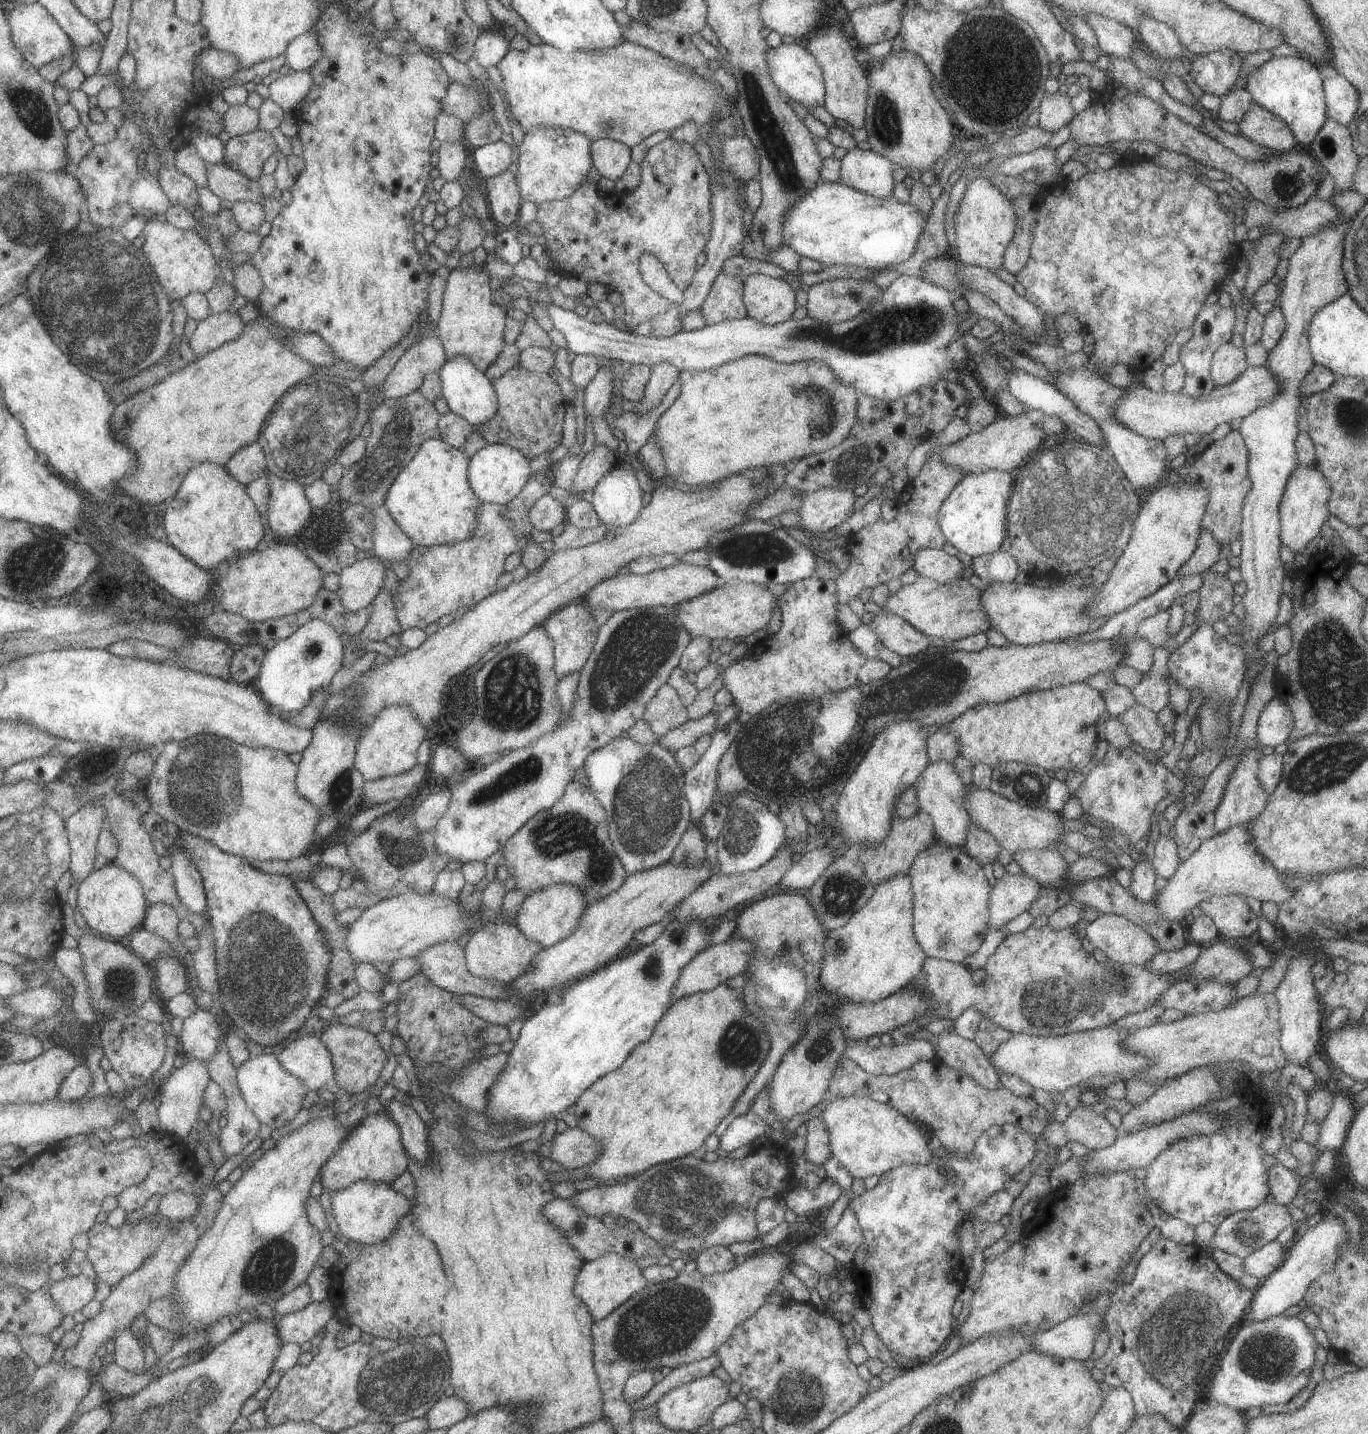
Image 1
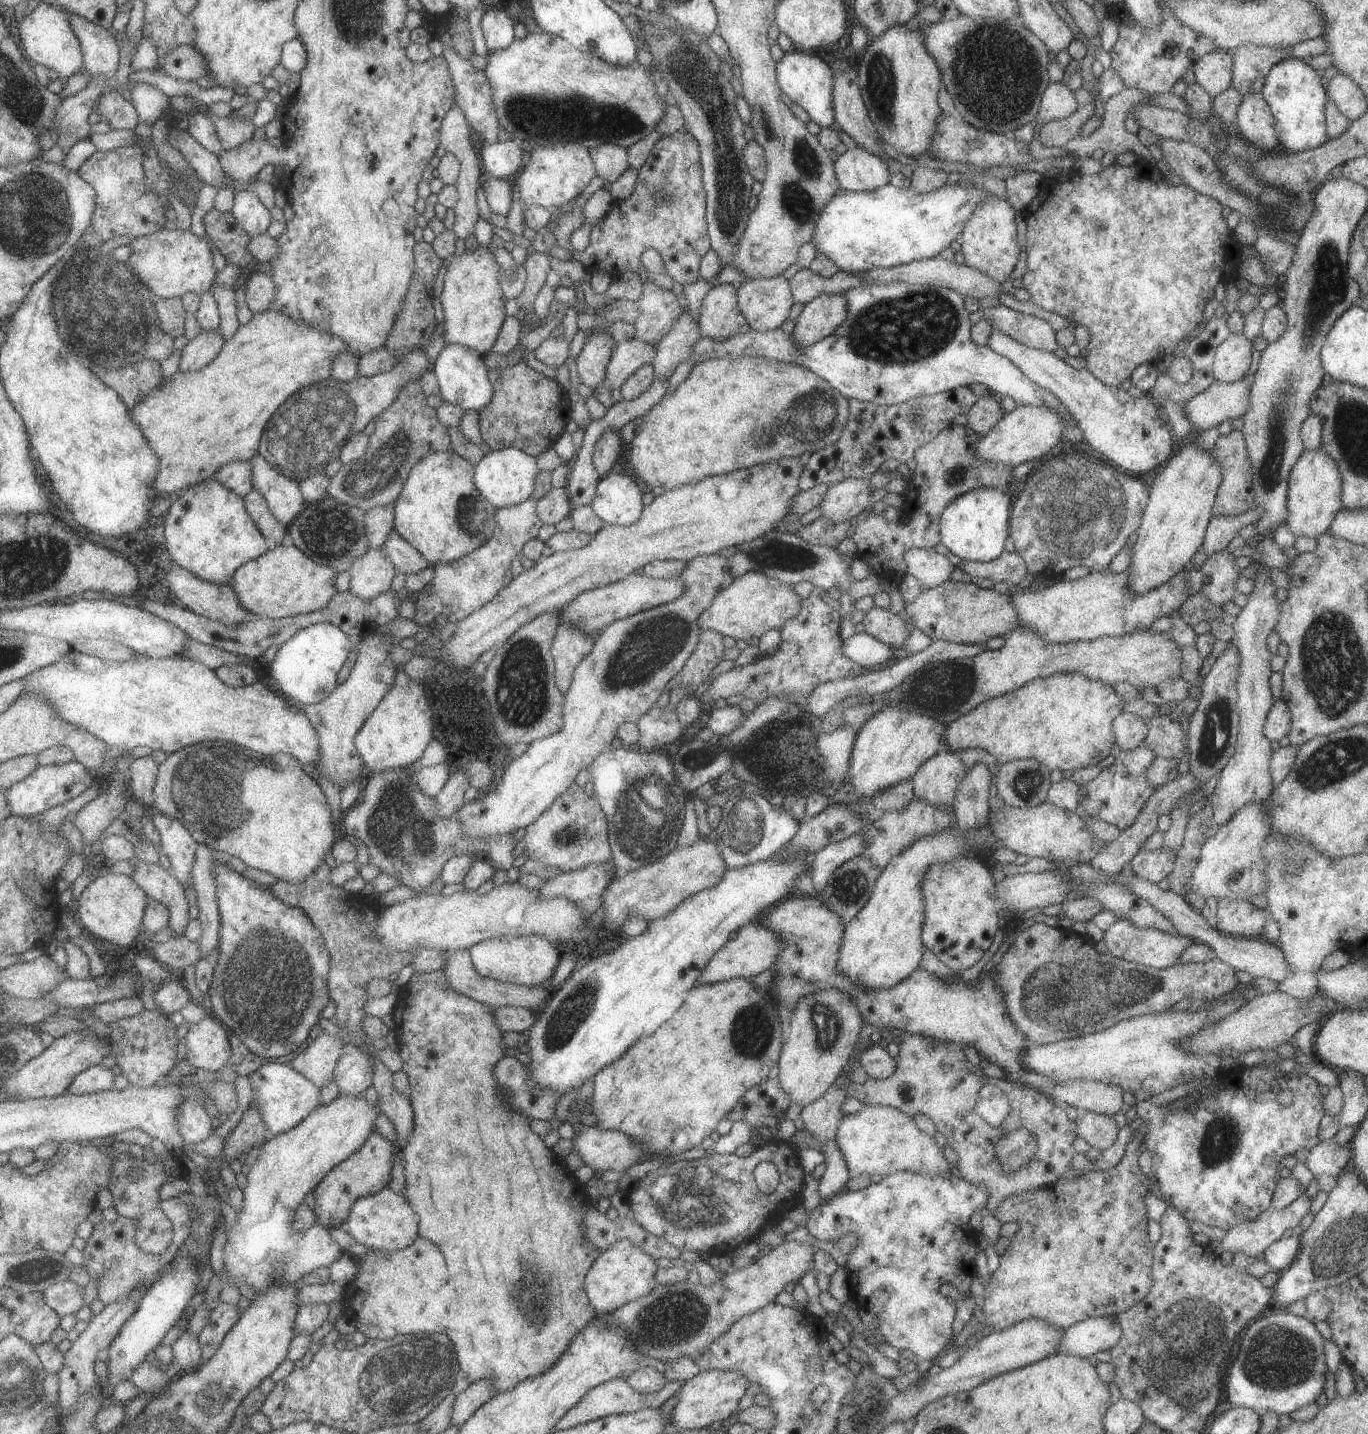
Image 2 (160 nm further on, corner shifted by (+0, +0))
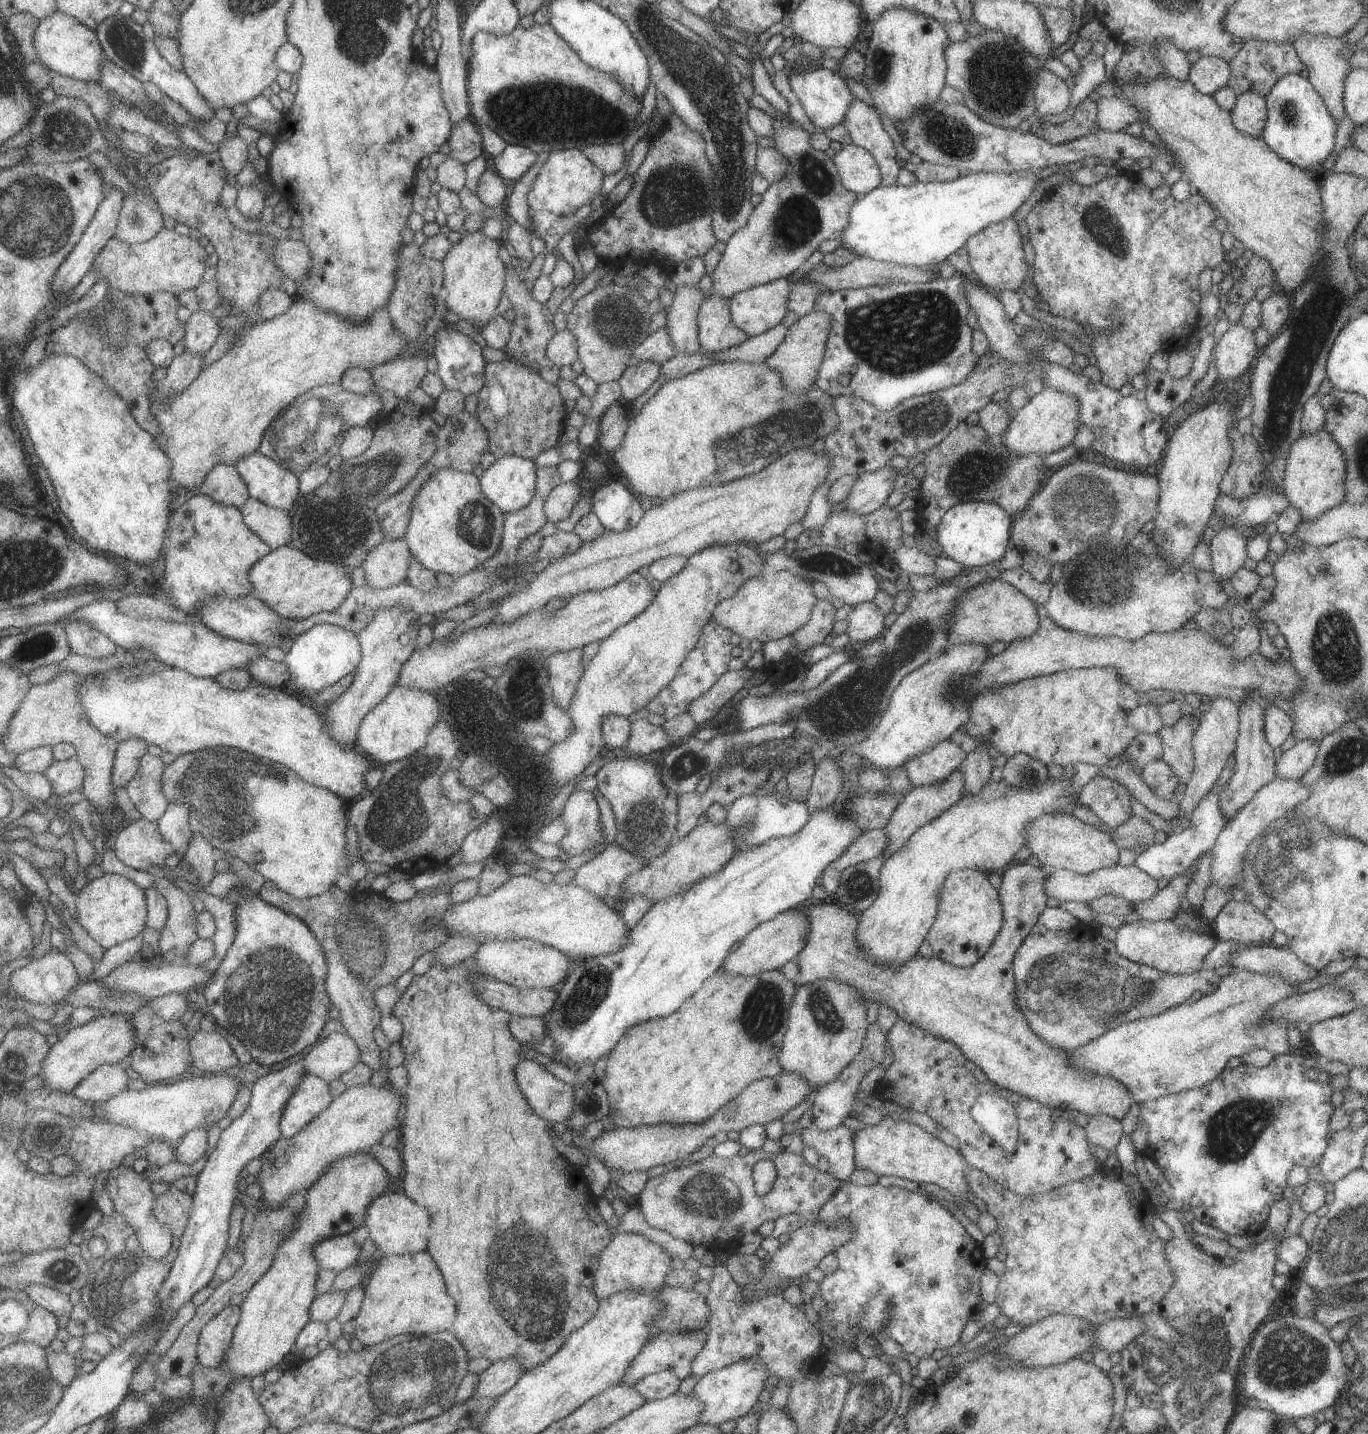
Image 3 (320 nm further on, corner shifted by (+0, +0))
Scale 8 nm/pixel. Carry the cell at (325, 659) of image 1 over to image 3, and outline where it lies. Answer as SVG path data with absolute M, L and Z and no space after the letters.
M322 623L300 633L294 638L294 642L292 642L286 652L286 662L288 663L289 674L292 680L290 688L296 692L319 691L320 689L330 687L341 678L344 678L344 676L354 674L358 663L362 660L361 644L359 643L357 633L330 623Z

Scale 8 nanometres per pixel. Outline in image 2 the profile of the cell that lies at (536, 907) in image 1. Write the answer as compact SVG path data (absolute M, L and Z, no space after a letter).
M613 861L558 874L546 880L539 891L543 899L566 897L572 899L589 918L603 906L602 893L613 878Z

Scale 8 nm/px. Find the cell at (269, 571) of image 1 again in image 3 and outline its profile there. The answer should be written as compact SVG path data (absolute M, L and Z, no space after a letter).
M284 545L278 550L273 550L272 554L264 557L251 570L251 579L256 585L252 596L264 599L274 610L293 620L312 617L326 611L331 613L350 596L354 588L352 571L352 568L340 561L320 561Z

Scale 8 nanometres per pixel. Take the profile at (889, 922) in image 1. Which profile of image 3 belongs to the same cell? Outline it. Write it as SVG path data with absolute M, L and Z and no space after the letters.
M1072 778L1048 779L1030 788L1010 786L1004 779L990 780L975 795L963 796L949 806L938 818L922 825L904 846L888 856L881 868L880 892L876 902L858 916L856 938L865 953L875 958L875 963L899 965L919 954L922 941L936 920L940 893L946 877L957 870L977 870L983 873L1004 872L1016 861L1016 852L1027 844L1027 826L1048 813L1072 815L1079 803L1079 794L1071 791Z

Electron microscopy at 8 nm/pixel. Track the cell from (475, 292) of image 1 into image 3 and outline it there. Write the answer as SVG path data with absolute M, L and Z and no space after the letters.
M480 231L464 232L462 235L460 242L452 245L442 261L442 294L447 310L472 321L476 331L480 332L490 319L497 316L499 300L504 293L507 269L498 257L502 241L492 240Z

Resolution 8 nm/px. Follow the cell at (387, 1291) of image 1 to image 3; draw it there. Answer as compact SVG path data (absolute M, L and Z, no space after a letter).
M426 1251L384 1255L370 1276L358 1316L353 1319L353 1336L364 1347L374 1346L396 1335L427 1335L452 1330L456 1302L448 1296L444 1276Z

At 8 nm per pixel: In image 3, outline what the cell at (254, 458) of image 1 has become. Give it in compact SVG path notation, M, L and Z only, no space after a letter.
M221 464L208 475L207 481L199 488L199 492L216 502L244 508L252 498L251 488L247 480L240 474L237 466Z

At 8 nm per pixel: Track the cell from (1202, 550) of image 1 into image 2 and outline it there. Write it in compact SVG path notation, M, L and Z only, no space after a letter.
M1256 507L1232 516L1213 515L1208 523L1203 542L1208 557L1214 552L1226 549L1230 541L1238 535L1244 526L1255 525L1262 515L1263 512Z

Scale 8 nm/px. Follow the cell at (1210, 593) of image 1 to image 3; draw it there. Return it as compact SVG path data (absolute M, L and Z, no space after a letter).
M1222 527L1211 541L1212 564L1210 570L1222 582L1244 566L1249 557L1247 553L1247 538L1239 529Z

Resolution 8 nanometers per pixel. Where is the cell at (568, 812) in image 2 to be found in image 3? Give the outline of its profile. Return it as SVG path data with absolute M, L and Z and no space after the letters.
M575 790L565 803L560 817L566 823L567 835L559 842L564 858L575 857L596 844L604 843L600 808L592 791Z

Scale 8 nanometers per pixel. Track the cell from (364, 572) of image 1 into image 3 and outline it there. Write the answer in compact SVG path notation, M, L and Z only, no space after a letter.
M406 539L384 540L368 552L361 564L371 589L387 589L404 582L412 558Z

